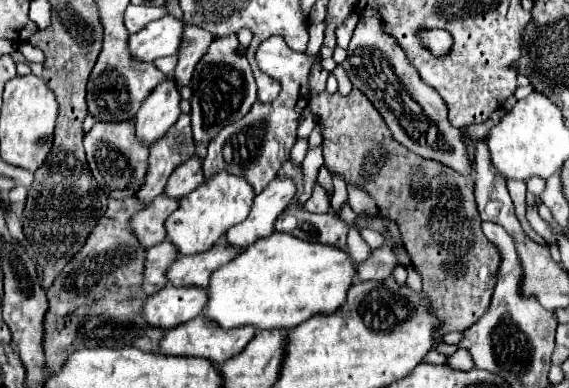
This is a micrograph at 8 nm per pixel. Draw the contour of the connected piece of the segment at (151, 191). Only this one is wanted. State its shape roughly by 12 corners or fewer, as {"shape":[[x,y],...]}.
{"shape":[[190,115],[152,145],[138,201],[164,191],[170,173],[194,155]]}

